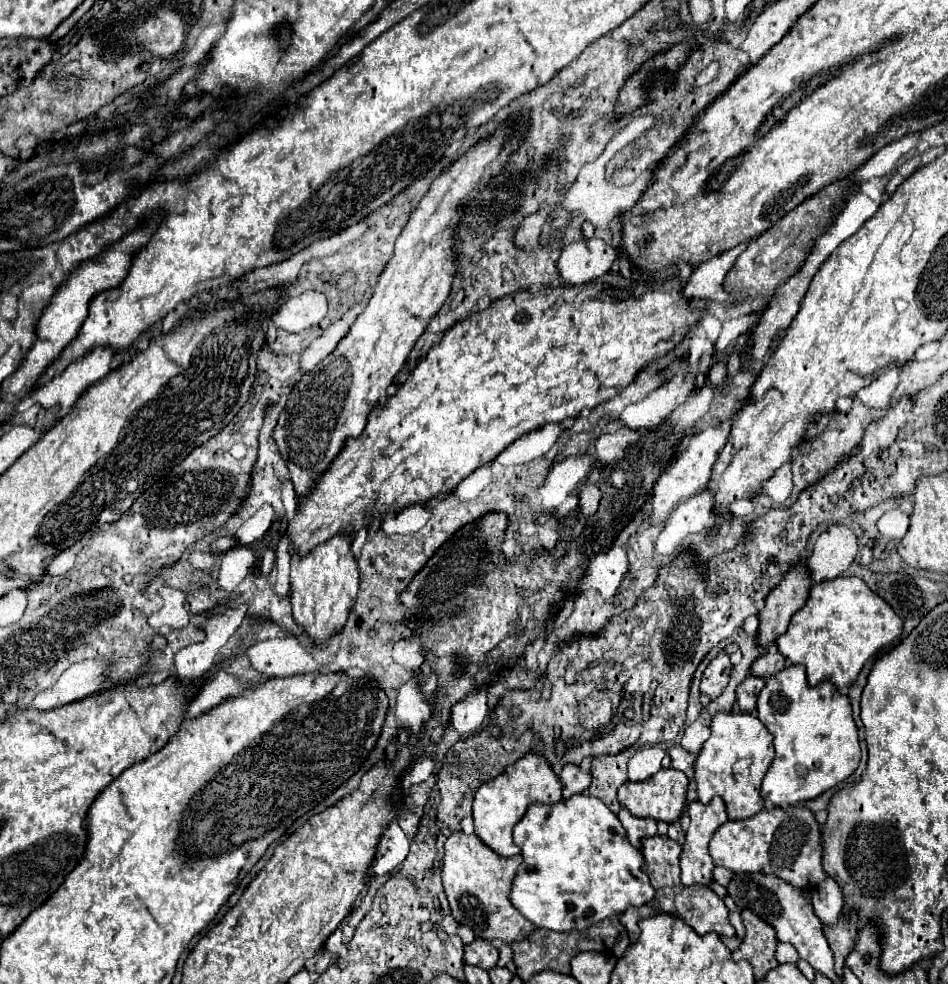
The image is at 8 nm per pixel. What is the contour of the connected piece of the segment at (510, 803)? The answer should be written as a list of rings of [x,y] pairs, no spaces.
[[[526,754],[524,758],[508,766],[500,776],[484,782],[474,794],[472,810],[474,810],[476,836],[500,856],[506,858],[516,856],[520,854],[520,848],[512,840],[512,830],[518,824],[518,820],[524,816],[526,808],[534,802],[550,806],[560,800],[562,800],[562,784],[558,776],[552,772],[552,768],[548,766],[548,762],[538,754]]]

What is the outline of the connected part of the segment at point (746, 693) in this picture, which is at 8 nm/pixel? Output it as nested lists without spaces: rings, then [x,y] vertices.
[[[748,676],[738,688],[736,688],[736,698],[738,706],[742,712],[754,712],[756,710],[756,698],[760,690],[764,688],[764,680],[756,676]]]

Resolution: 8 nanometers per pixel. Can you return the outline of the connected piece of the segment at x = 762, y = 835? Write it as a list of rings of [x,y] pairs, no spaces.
[[[804,806],[774,808],[772,812],[762,810],[746,820],[728,820],[716,830],[716,836],[712,836],[710,856],[716,866],[728,868],[736,874],[772,874],[804,892],[814,890],[816,884],[826,880],[822,868],[820,828],[814,814]]]

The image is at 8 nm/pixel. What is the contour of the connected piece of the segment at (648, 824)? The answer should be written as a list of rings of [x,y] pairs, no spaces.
[[[626,808],[620,810],[618,818],[620,818],[622,826],[624,826],[626,832],[628,832],[628,840],[630,840],[638,850],[642,848],[642,840],[644,840],[644,838],[658,834],[656,820],[652,820],[652,818],[636,818],[636,816],[632,816]]]

